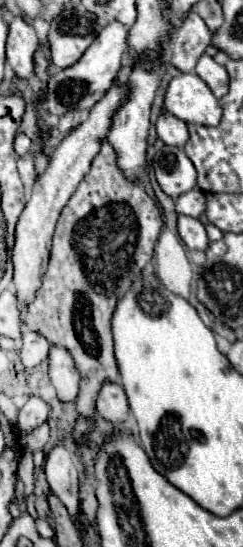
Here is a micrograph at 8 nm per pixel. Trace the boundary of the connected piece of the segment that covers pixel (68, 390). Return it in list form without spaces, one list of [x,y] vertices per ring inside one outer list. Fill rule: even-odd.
[[[51,344],[51,348],[49,348],[49,378],[57,390],[59,400],[71,402],[77,398],[79,372],[77,372],[67,348]]]

